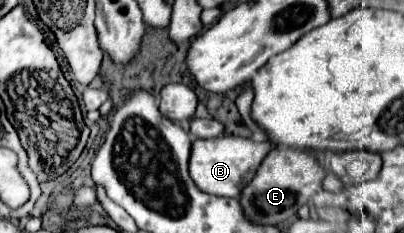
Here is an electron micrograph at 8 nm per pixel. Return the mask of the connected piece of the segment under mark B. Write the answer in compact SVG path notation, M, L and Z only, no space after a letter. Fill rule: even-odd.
M218 136L208 140L194 140L192 142L192 156L190 156L190 176L202 192L214 196L228 196L238 198L242 188L250 184L254 172L258 172L262 160L272 150L270 142L256 142L252 138L240 136Z

